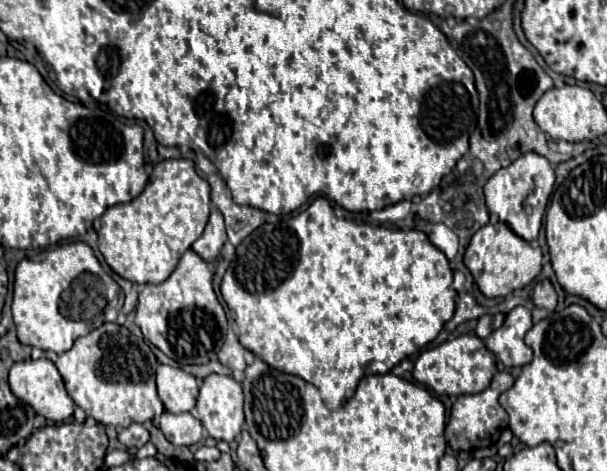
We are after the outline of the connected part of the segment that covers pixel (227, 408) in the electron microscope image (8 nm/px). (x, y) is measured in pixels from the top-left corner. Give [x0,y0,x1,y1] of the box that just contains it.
[198,374,244,442]

